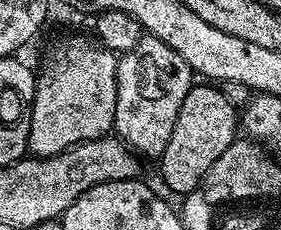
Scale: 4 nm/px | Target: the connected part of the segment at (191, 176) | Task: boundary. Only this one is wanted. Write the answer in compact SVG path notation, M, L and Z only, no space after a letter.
M192 85L189 93L185 93L185 101L181 101L181 113L177 113L177 125L173 125L173 137L169 137L169 145L165 145L159 163L159 175L163 183L176 197L193 193L197 185L209 173L213 161L229 149L237 138L241 127L241 119L237 109L225 97L218 86Z

